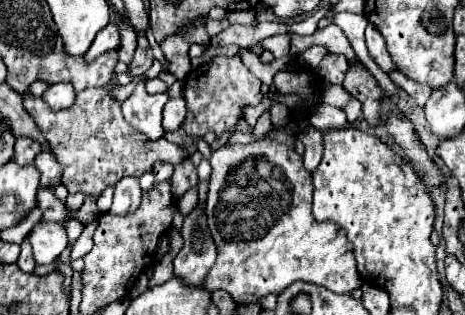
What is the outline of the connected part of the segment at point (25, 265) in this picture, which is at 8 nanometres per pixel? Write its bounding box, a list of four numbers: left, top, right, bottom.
[17,237,35,271]

